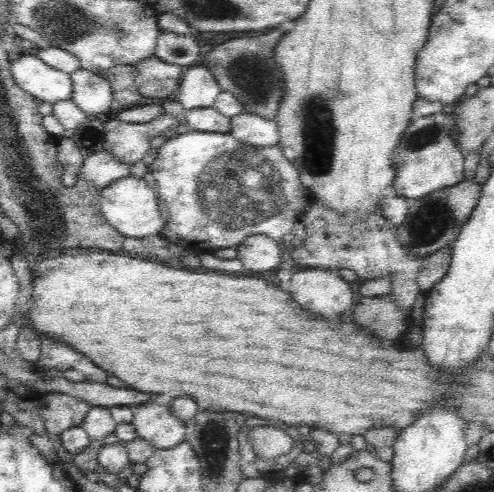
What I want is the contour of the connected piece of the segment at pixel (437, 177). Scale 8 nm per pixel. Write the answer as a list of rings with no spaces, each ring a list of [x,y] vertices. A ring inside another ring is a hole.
[[[440,112],[412,118],[391,156],[395,172],[391,185],[398,196],[418,200],[422,196],[428,196],[465,180],[463,173],[465,155],[457,147],[457,141],[448,135],[452,126],[455,126],[453,113]]]

